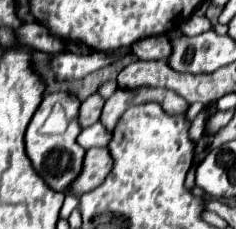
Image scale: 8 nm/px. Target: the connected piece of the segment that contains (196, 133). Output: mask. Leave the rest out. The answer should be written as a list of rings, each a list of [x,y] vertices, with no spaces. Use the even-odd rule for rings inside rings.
[[[216,103],[211,105],[211,107],[204,107],[196,116],[196,118],[191,122],[191,126],[189,129],[189,137],[195,143],[198,143],[198,141],[203,136],[206,120],[216,111],[217,111]]]

